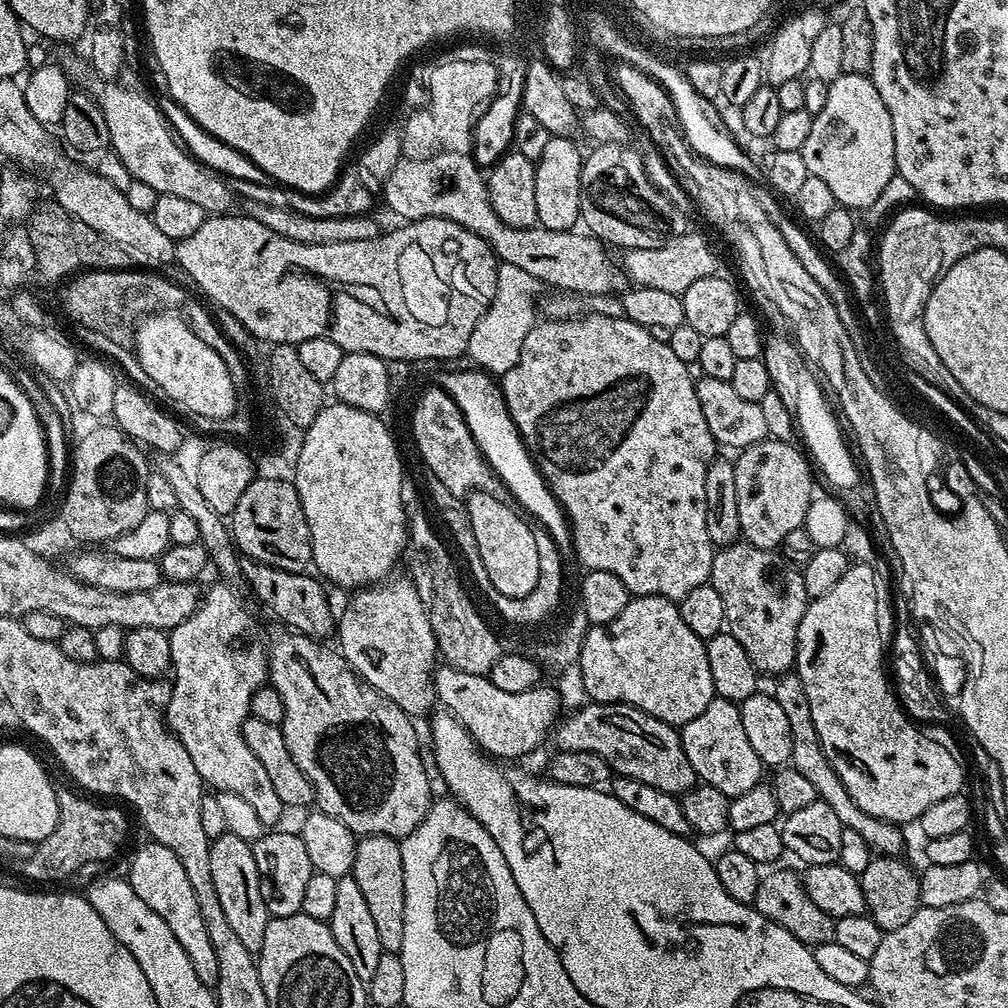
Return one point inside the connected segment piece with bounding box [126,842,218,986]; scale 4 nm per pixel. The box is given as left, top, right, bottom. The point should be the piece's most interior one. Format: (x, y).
(157, 877)

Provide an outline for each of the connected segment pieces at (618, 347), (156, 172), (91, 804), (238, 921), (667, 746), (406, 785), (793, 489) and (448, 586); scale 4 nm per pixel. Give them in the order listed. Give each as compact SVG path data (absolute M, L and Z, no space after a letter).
M584 314L571 320L541 319L532 327L530 334L526 334L516 365L502 376L510 418L528 447L536 469L564 510L570 529L570 548L576 551L585 569L606 570L606 574L622 578L622 586L626 586L632 596L661 596L679 602L690 594L690 590L694 590L694 586L709 583L712 574L714 546L710 542L710 534L706 534L706 470L718 455L718 445L710 434L710 426L706 426L702 406L698 406L696 380L688 372L691 372L689 365L682 363L655 331L638 326L624 316L610 318Z
M96 78L93 81L90 94L98 102L102 114L106 114L106 126L112 139L111 151L116 151L117 158L124 163L131 179L146 182L146 186L162 195L174 195L196 202L208 214L228 214L233 211L229 181L185 151L155 99L147 100L144 92L126 90L116 80Z
M71 787L68 788L56 788L58 822L52 833L35 845L33 854L22 861L25 877L28 875L32 880L64 880L87 864L110 859L124 844L124 835L128 832L127 818L118 809L107 808L104 805L107 803L97 802Z
M229 831L215 837L210 846L210 875L214 878L218 899L222 901L222 910L235 936L242 941L242 946L254 954L259 953L262 938L266 938L266 926L270 917L262 898L262 886L258 878L258 866L254 866L251 843Z
M585 703L585 708L563 717L554 729L556 748L561 752L590 750L606 758L616 776L634 778L657 787L674 797L681 797L696 787L698 777L686 750L682 750L679 731L629 704Z
M280 631L266 644L268 680L282 694L284 721L279 726L294 762L298 762L302 774L310 778L310 786L314 786L315 807L330 814L330 818L338 818L357 837L409 836L420 825L434 799L420 757L413 717L361 680L335 647L327 648L327 643L296 631Z
M771 438L751 444L739 451L735 457L735 482L737 483L738 516L741 537L745 543L758 546L759 549L774 550L779 547L782 538L786 538L791 530L801 527L804 523L806 510L814 499L812 492L812 470L809 459L803 451L793 443Z
M416 508L407 513L408 517L408 540L405 544L405 565L410 568L409 577L418 590L418 598L430 618L430 626L436 635L436 647L443 663L458 670L466 670L466 674L478 674L488 676L492 667L500 661L502 655L501 637L492 633L492 628L480 617L478 609L472 605L464 584L454 566L454 562L441 538L434 532L427 514Z

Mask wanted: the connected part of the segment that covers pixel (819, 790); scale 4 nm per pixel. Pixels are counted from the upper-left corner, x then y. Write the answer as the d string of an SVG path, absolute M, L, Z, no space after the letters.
M795 671L785 672L783 676L775 677L774 684L776 684L776 689L774 689L776 701L778 706L782 706L790 725L790 734L792 735L791 767L796 768L798 774L805 776L814 785L818 799L826 802L826 806L830 806L830 810L834 810L834 814L838 814L838 822L842 822L844 828L858 830L858 834L862 834L862 838L866 838L873 853L886 856L903 853L904 836L900 833L903 832L901 825L891 824L882 818L874 818L870 814L866 814L866 810L859 808L854 802L854 798L850 798L850 790L846 790L842 778L838 778L834 766L830 766L830 762L818 742L818 734L814 730L814 717L810 714L810 702L806 699L806 686L802 686L802 678L796 675Z

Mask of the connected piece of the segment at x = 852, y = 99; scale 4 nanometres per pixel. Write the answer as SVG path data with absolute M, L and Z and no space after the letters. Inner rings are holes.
M843 73L829 83L826 106L812 117L810 134L800 148L802 158L808 167L808 175L822 178L830 188L835 203L849 210L867 210L878 198L886 184L897 175L894 158L894 126L890 122L890 110L882 102L871 75Z

